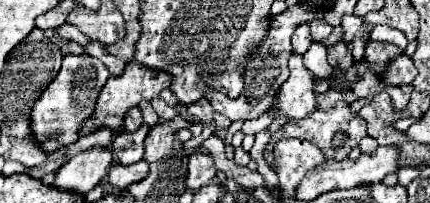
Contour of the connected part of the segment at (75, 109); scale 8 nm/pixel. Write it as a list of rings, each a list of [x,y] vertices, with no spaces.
[[[89,54],[63,56],[63,64],[57,78],[47,86],[47,90],[35,102],[31,112],[31,130],[47,154],[51,154],[59,146],[77,140],[77,130],[93,114],[95,100],[107,78],[109,70],[97,58],[91,58]]]

